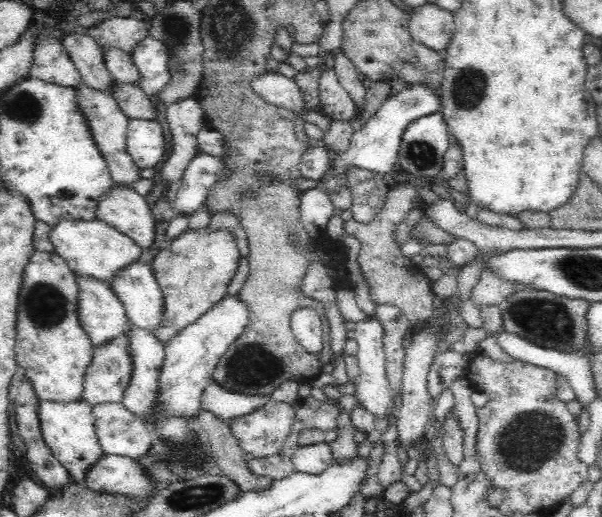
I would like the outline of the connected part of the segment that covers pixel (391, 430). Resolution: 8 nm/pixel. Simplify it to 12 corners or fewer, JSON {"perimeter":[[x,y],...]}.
{"perimeter":[[395,424],[381,436],[378,478],[384,489],[401,482]]}

